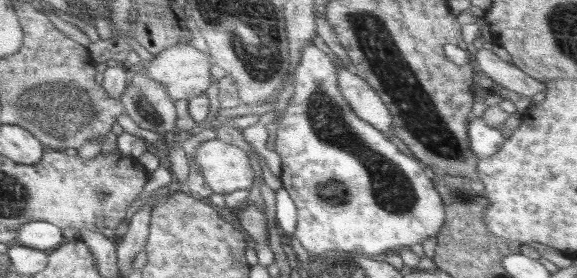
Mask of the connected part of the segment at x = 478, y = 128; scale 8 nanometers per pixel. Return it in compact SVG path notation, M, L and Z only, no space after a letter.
M471 117L467 125L468 140L472 154L480 160L496 154L505 143L506 138L500 133L501 127L486 126L481 118Z

